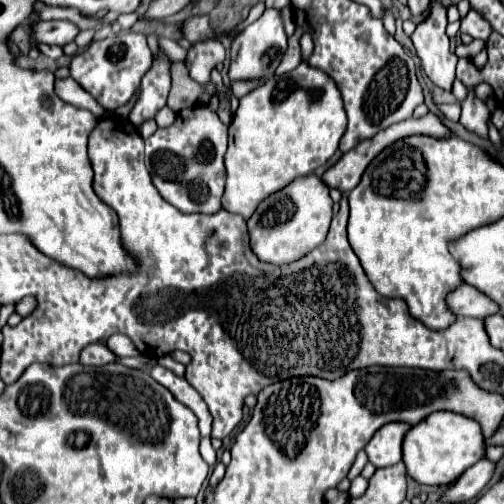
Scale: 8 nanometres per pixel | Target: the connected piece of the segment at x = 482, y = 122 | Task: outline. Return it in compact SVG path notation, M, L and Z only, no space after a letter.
M466 87L466 89L468 89L468 95L466 95L464 101L460 101L460 107L462 107L460 123L462 123L466 129L470 129L470 131L474 131L474 133L478 133L478 135L482 135L482 137L486 137L486 135L488 135L488 125L486 125L486 121L488 121L488 117L490 117L490 111L488 111L488 107L484 105L484 101L480 101L480 99L476 97L474 87Z

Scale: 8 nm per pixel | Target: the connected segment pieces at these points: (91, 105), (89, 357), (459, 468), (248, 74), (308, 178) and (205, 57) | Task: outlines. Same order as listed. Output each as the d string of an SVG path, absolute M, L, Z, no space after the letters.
M56 77L56 81L54 81L54 91L56 91L56 95L58 95L62 101L66 101L66 103L70 103L70 105L88 109L88 111L92 111L92 113L96 113L96 115L102 115L102 113L104 113L104 109L96 103L96 99L92 99L92 95L88 95L72 77L66 77L66 79L58 79L58 77Z
M92 343L80 353L80 363L84 365L108 365L118 363L120 357L114 355L104 343Z
M436 411L422 423L414 425L404 437L404 465L408 475L424 485L452 485L468 467L480 461L486 453L486 437L474 419L450 411Z
M266 9L256 23L248 25L232 41L230 71L228 71L230 81L234 81L234 79L262 79L262 77L274 75L274 71L280 65L282 55L286 51L286 41L288 41L288 35L284 31L282 11L280 9Z
M314 173L304 175L288 183L288 187L268 195L268 199L264 199L260 207L256 207L254 215L246 221L250 247L260 261L272 265L294 263L326 239L330 221L332 199L328 195L328 187L322 183L322 177L316 177Z
M206 39L206 41L198 41L188 49L186 55L186 69L190 73L190 77L200 83L202 87L206 87L210 83L210 73L218 63L224 63L226 59L226 47L222 45L220 39Z

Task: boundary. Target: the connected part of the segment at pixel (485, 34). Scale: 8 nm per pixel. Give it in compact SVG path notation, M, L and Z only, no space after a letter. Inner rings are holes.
M468 11L466 17L460 19L460 33L468 33L474 39L482 39L486 41L492 33L492 27L488 25L488 21L478 13L478 11Z

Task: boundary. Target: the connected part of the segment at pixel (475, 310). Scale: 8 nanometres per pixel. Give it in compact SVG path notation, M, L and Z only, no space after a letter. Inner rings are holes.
M462 285L456 291L452 291L452 295L448 295L448 305L460 317L486 319L488 315L500 311L500 307L496 307L496 303L488 299L488 295L482 295L482 291L476 291L470 285Z

